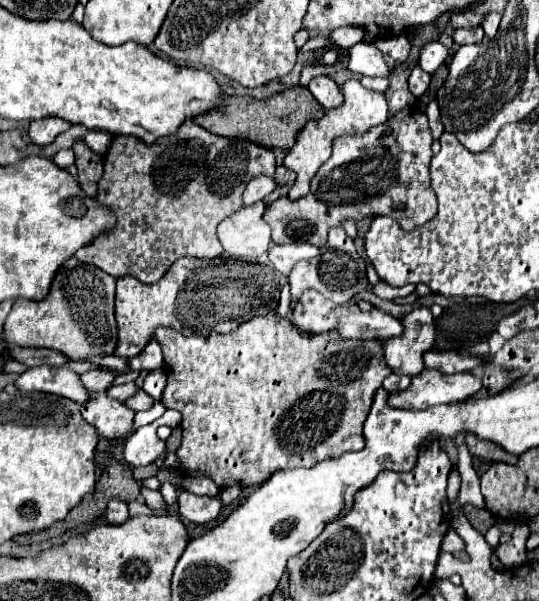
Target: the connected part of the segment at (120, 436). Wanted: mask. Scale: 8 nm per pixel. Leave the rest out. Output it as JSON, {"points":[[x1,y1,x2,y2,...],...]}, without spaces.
{"points":[[93,392,91,400,81,406,81,412,83,418,87,418,91,426,95,426,103,440,127,440,135,432,135,412,131,412,121,402,109,398,105,392]]}

